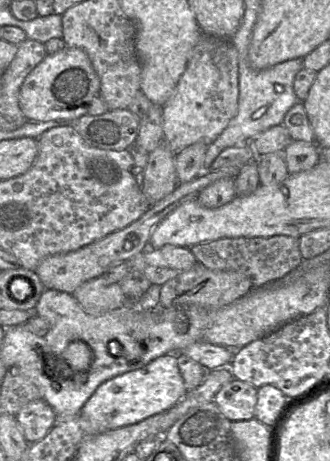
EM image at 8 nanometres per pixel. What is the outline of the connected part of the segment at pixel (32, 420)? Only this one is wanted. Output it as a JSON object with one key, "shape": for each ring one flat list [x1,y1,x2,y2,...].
{"shape":[[42,399,24,405,16,415,16,421,25,440,31,444,40,441,57,422,52,407]]}

